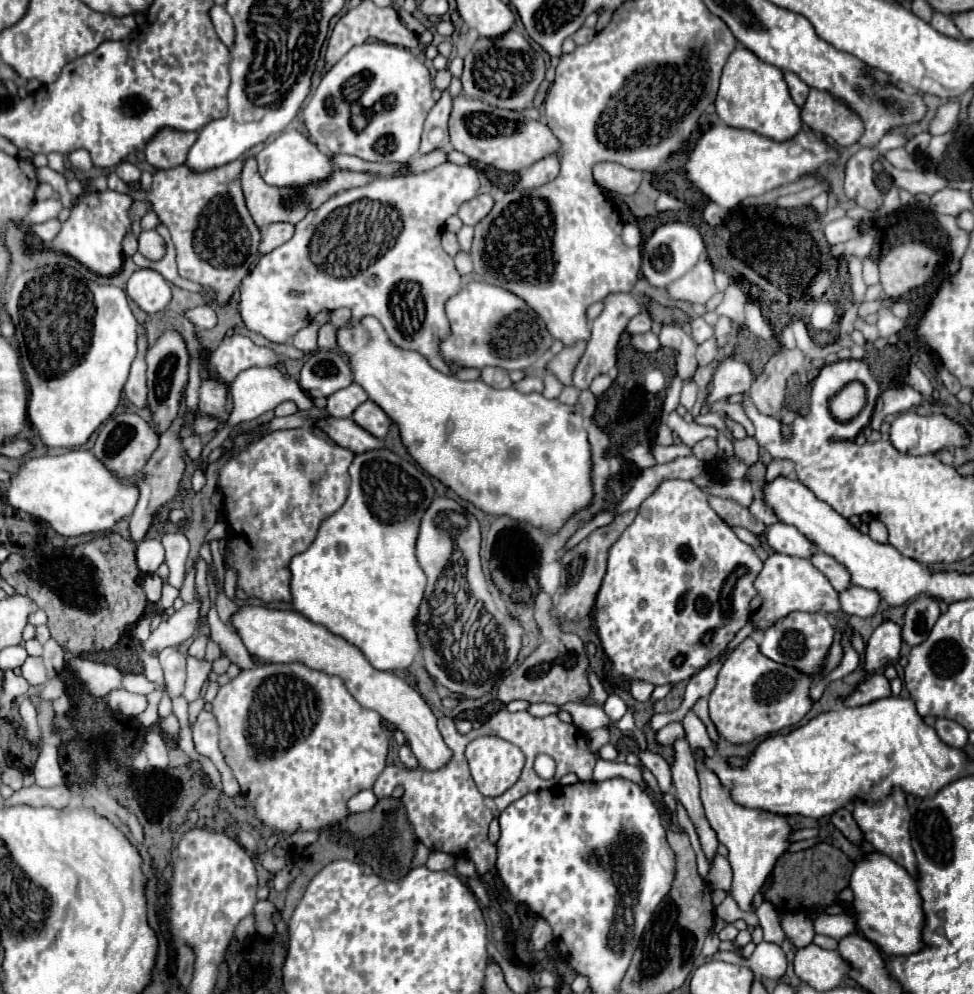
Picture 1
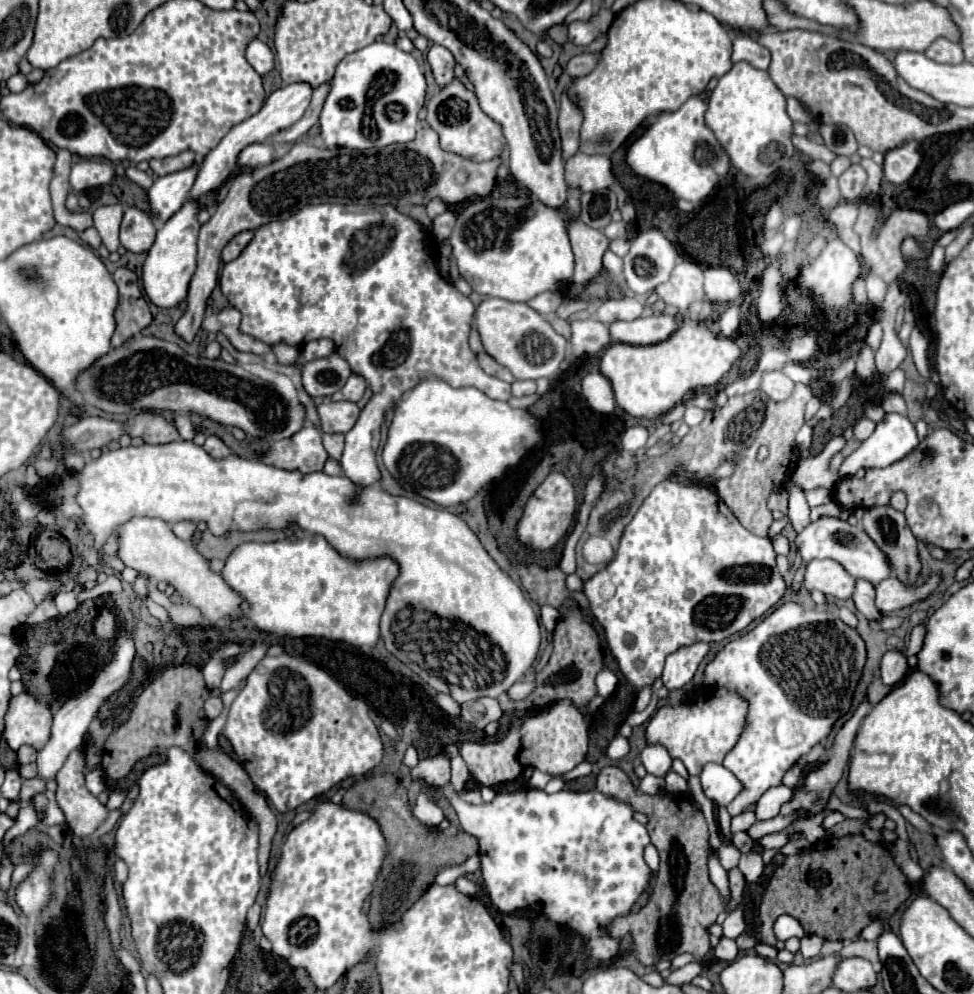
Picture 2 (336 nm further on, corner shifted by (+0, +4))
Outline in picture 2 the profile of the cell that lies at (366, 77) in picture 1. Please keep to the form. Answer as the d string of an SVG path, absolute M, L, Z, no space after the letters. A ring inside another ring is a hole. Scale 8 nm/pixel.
M384 41L346 55L330 81L330 93L320 113L320 137L328 149L372 149L408 143L420 127L418 111L424 105L426 79L410 53Z

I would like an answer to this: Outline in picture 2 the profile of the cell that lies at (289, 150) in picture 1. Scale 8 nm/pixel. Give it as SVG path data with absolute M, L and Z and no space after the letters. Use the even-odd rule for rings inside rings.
M256 143L256 145L248 145L240 151L238 155L238 165L240 167L260 167L274 161L274 149L268 143Z

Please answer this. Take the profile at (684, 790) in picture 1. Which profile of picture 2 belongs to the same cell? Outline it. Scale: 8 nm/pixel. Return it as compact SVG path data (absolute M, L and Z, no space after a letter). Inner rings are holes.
M696 641L688 647L680 647L674 653L670 653L666 657L666 665L662 671L662 681L666 689L680 689L684 687L684 683L688 683L700 661L706 657L706 653L710 651L710 645L704 641Z

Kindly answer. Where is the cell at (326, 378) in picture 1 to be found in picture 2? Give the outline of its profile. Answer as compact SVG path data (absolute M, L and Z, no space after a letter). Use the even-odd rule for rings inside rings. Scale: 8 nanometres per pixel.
M336 353L324 359L314 359L302 367L302 383L312 397L330 397L344 387L350 375L352 371L348 363Z

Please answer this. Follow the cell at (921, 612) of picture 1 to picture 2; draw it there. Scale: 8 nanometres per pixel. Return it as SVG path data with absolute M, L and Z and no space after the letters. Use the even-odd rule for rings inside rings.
M892 505L870 507L870 509L864 509L862 527L874 539L874 543L878 543L878 547L882 547L882 551L886 551L886 555L890 555L890 563L894 563L894 575L898 579L902 579L906 585L916 585L920 561L918 561L918 551L916 551L916 539L914 539L912 531L908 529L904 513L896 511Z

